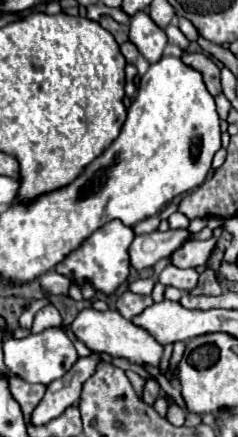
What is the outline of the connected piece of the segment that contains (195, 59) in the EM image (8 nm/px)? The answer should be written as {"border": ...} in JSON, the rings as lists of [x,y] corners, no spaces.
{"border":[[[182,52],[180,60],[186,66],[190,66],[190,68],[194,68],[202,74],[202,80],[204,80],[204,84],[206,84],[206,88],[212,96],[222,92],[222,88],[220,88],[220,68],[208,56],[204,56],[204,54],[184,54]]]}

